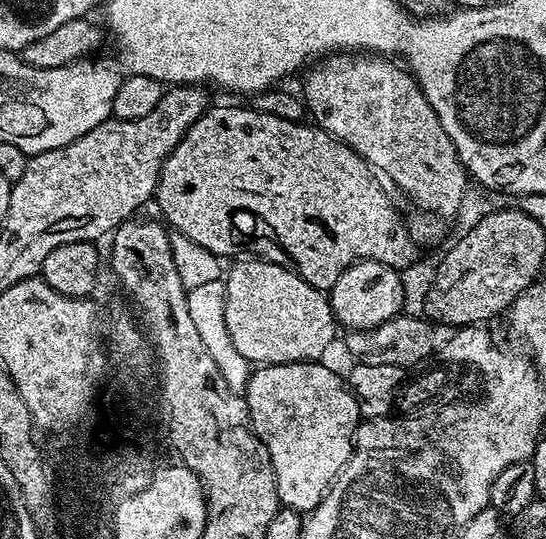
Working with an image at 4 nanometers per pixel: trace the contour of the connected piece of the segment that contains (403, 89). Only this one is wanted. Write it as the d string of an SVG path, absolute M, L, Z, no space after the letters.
M336 52L326 55L318 65L311 68L316 70L306 71L308 74L303 82L301 97L314 125L353 148L380 175L388 174L415 201L416 208L427 213L421 215L419 223L413 226L414 233L435 234L439 230L439 218L451 218L458 212L463 202L463 193L467 190L469 175L457 156L453 140L449 140L445 128L441 128L437 112L433 112L429 100L425 100L423 89L402 65L394 66L391 62L394 61L370 52Z

